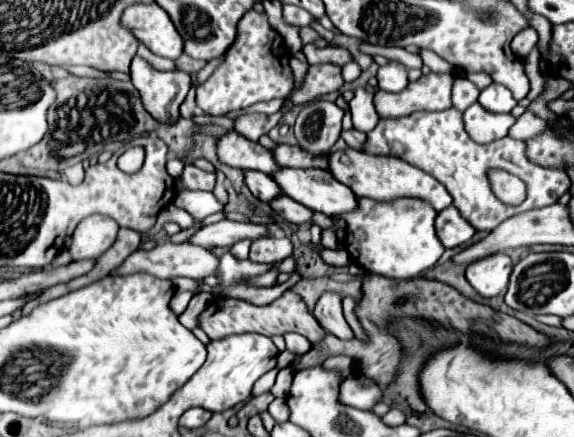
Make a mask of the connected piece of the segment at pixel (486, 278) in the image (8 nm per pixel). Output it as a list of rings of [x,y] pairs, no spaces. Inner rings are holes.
[[[496,252],[472,262],[466,268],[466,278],[480,296],[492,298],[505,295],[510,272],[512,272],[510,256],[506,256],[504,252]]]

